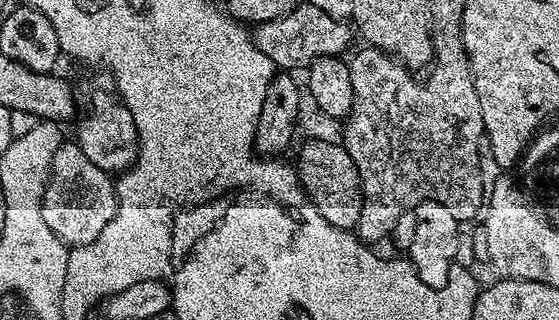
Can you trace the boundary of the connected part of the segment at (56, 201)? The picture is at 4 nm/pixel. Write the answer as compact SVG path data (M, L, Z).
M63 142L53 153L51 172L43 188L41 214L49 229L53 229L53 233L57 233L68 248L84 247L105 229L105 225L109 225L109 221L113 221L118 208L112 176L97 169L97 165L93 165L93 161L81 153L78 142Z

